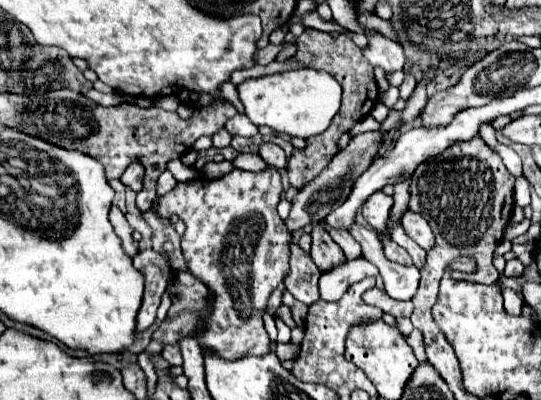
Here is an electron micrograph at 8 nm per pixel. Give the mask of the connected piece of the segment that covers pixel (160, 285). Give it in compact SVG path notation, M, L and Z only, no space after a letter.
M154 248L140 250L132 258L132 262L146 278L144 300L138 312L138 332L142 332L156 320L156 310L160 306L160 298L164 290L168 288L168 276L172 272L172 266L168 256L162 252L156 252Z

